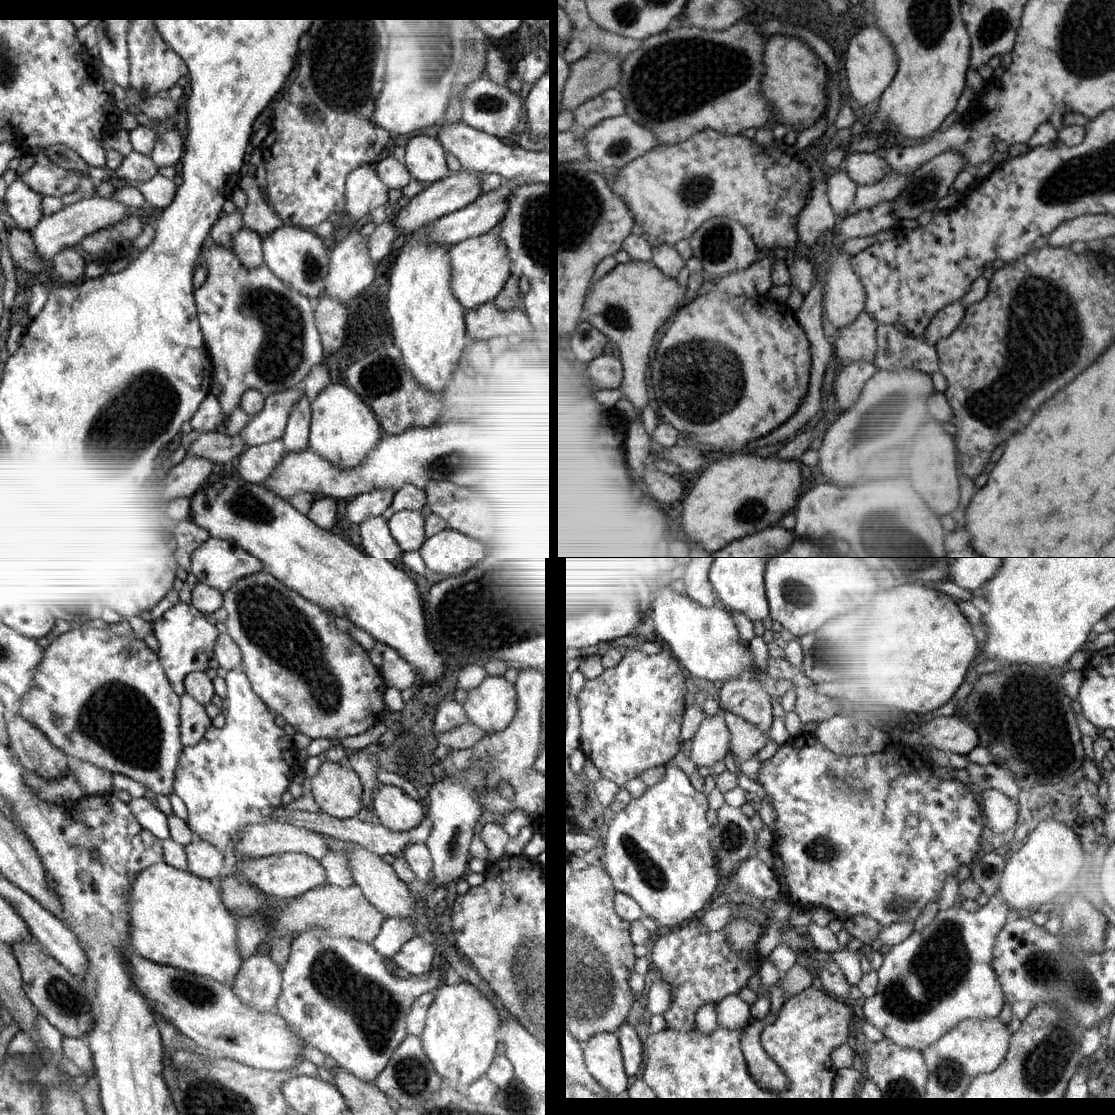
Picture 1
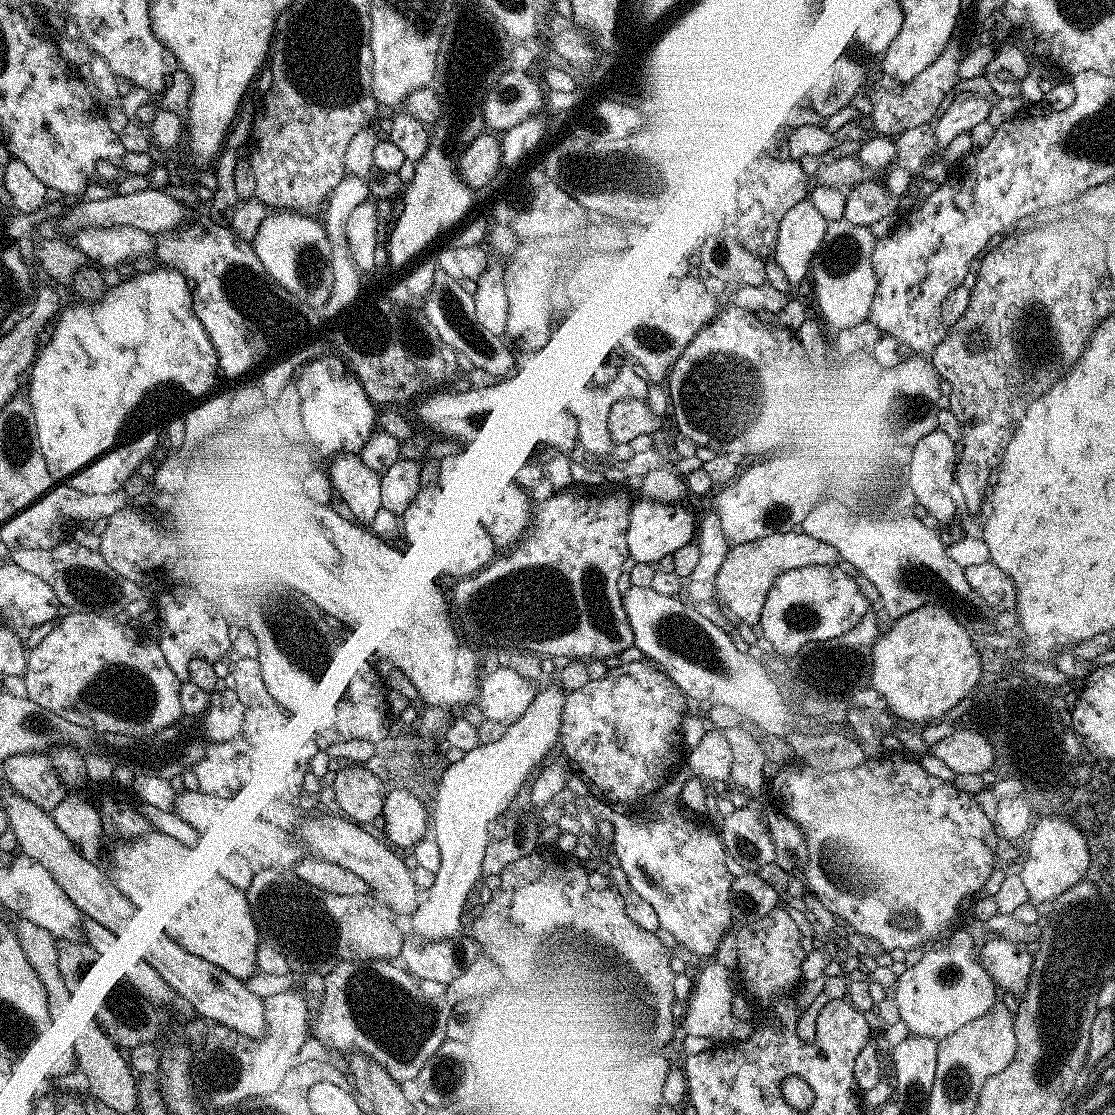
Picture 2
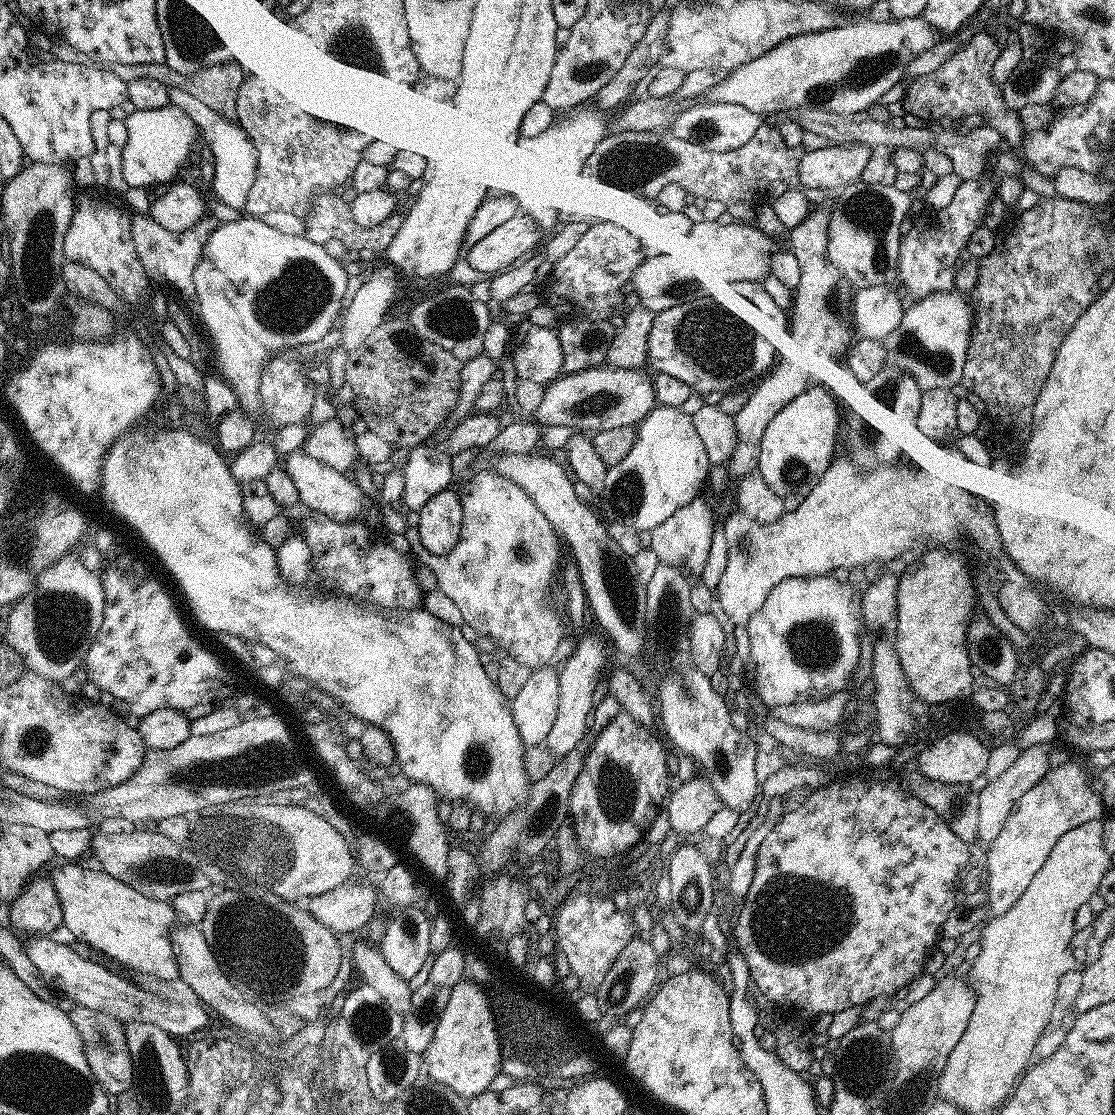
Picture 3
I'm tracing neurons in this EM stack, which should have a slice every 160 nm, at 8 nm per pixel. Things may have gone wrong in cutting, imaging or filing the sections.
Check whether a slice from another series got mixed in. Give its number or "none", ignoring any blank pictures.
none

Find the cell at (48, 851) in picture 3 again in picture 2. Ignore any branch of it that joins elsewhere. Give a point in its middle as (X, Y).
(35, 777)

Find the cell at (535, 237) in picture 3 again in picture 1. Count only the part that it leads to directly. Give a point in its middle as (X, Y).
(480, 265)

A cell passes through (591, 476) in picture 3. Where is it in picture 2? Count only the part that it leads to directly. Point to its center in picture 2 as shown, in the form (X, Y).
(590, 405)

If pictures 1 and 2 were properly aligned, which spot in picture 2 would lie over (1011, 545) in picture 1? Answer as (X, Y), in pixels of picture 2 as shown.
(1014, 560)

